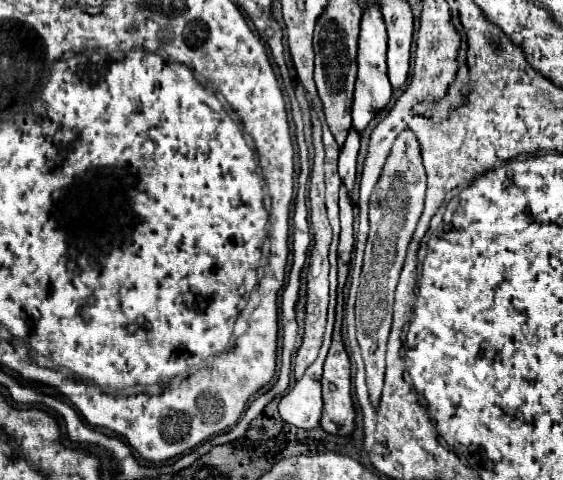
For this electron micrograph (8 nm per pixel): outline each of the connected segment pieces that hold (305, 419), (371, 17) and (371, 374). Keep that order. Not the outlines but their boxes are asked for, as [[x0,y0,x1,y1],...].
[[278,311,332,429],[352,5,392,133],[356,131,426,405]]

